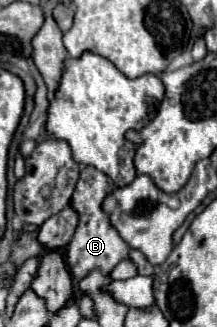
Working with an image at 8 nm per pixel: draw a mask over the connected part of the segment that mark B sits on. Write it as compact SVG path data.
M84 167L80 173L80 179L76 183L76 189L72 193L70 205L72 209L78 213L78 227L74 237L68 243L66 249L66 265L72 273L72 277L86 277L90 271L98 269L104 275L110 275L110 271L128 257L128 243L118 235L118 231L110 225L108 215L102 209L102 203L106 199L106 195L110 195L116 189L114 181L104 175L102 171L94 169L94 167Z

